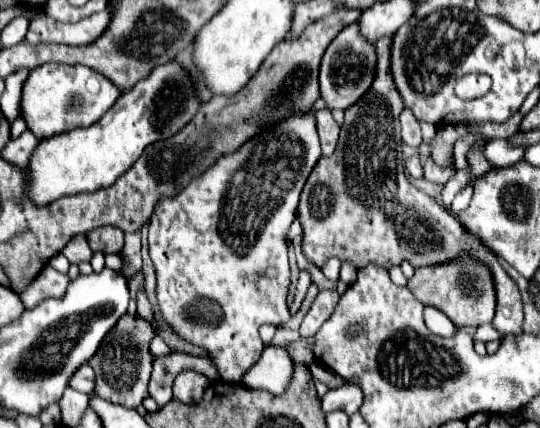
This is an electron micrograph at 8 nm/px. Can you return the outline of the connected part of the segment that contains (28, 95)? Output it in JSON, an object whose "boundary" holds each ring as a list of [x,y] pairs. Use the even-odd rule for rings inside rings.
{"boundary":[[[46,63],[30,71],[28,81],[22,89],[22,115],[28,121],[28,129],[38,139],[48,139],[52,135],[72,131],[76,127],[88,127],[96,123],[122,95],[110,79],[98,75],[98,71],[80,65]]]}

